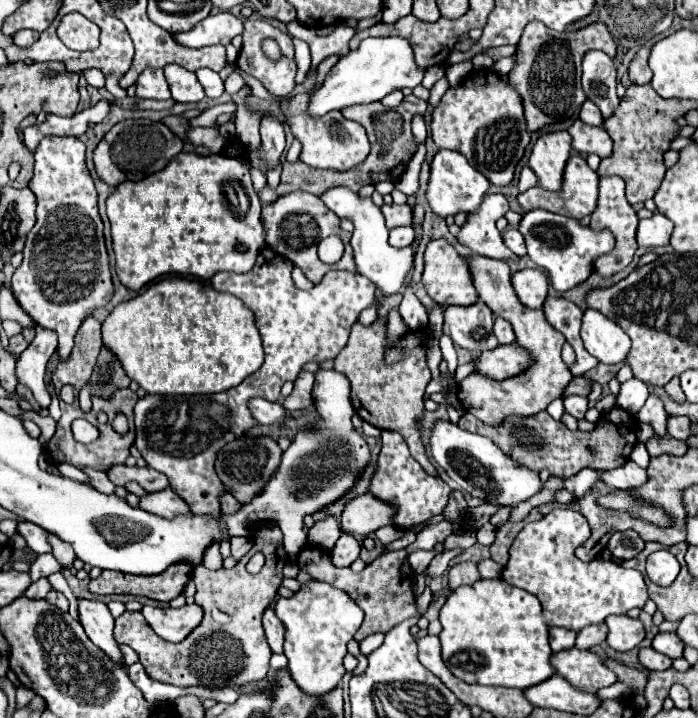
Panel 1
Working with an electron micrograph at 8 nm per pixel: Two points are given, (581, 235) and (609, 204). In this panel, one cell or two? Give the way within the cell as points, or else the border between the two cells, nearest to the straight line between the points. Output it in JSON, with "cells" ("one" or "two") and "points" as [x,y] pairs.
{"cells":"two","points":[[590,225],[595,229],[609,228],[616,239],[616,245],[612,252],[596,260],[595,270]]}

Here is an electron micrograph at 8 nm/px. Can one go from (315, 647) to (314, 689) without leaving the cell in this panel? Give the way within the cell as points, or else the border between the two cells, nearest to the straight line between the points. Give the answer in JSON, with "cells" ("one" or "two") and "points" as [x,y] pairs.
{"cells":"one","points":[[318,676]]}

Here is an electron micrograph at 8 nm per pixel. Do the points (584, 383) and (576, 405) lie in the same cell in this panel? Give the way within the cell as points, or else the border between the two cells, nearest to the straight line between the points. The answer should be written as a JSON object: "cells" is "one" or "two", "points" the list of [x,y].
{"cells":"two","points":[[563,399],[573,395],[588,397]]}

